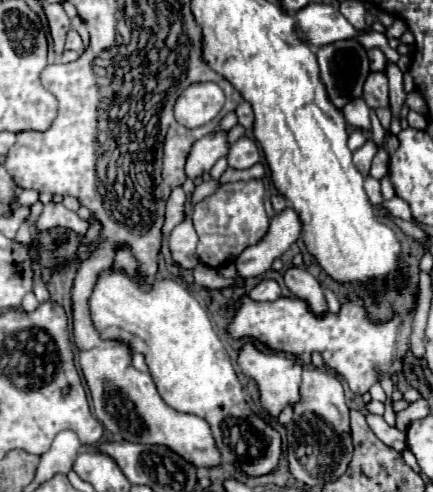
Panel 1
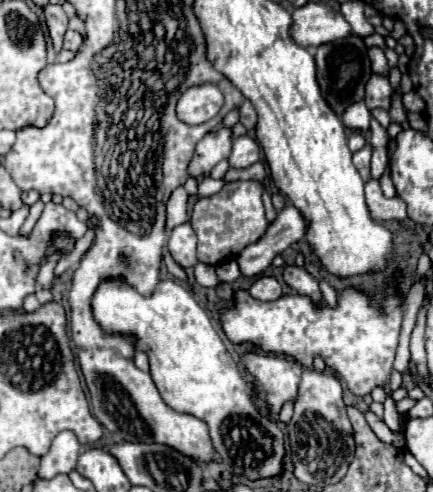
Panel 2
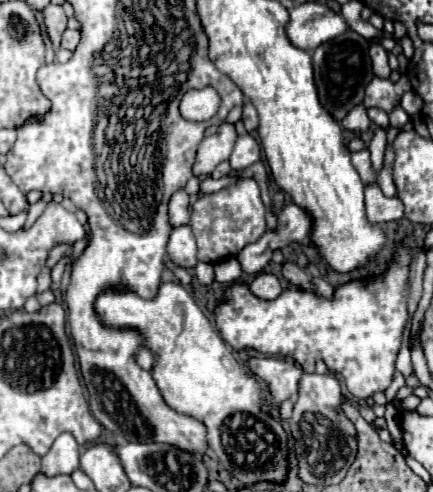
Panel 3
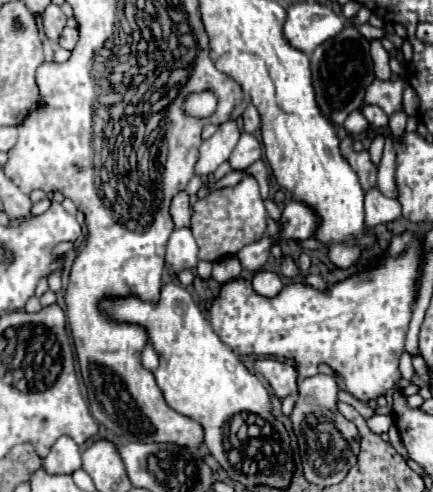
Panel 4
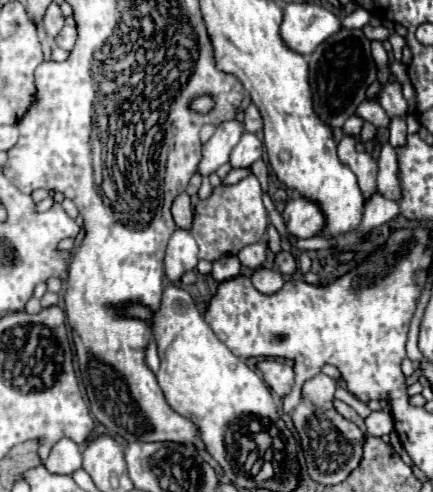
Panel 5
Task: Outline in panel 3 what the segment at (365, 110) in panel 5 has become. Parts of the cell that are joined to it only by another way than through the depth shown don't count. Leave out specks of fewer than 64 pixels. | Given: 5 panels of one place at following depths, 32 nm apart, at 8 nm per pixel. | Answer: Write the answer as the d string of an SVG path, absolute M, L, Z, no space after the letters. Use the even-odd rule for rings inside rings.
M366 108L366 114L380 128L386 128L388 126L388 114L384 110L380 110L380 108Z

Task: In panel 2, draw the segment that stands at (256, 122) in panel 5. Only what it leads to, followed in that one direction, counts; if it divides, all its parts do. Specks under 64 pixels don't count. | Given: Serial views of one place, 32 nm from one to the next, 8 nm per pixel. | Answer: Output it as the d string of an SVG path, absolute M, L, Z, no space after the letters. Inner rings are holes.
M244 100L242 106L240 106L240 122L246 126L246 130L254 130L256 128L256 120L258 120L258 116L256 116L254 106L248 100Z

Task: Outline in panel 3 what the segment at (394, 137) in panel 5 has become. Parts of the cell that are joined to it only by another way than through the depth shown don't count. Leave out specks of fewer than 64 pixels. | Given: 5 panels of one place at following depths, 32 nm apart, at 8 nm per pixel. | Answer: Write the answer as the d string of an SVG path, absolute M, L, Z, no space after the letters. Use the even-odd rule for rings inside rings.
M398 106L398 108L394 108L394 112L390 114L390 126L392 128L398 128L398 130L402 130L404 128L404 124L410 120L410 116Z

